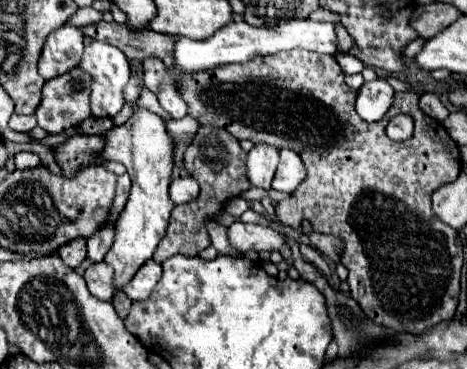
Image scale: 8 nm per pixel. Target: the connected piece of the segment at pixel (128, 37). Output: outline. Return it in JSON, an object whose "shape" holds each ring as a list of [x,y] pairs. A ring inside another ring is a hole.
{"shape":[[[103,20],[97,24],[85,26],[83,34],[121,48],[121,52],[125,52],[127,58],[145,60],[145,56],[161,56],[167,68],[173,62],[173,36],[169,34],[159,34],[147,28],[135,32],[123,24],[117,24],[117,22],[109,24]]]}

